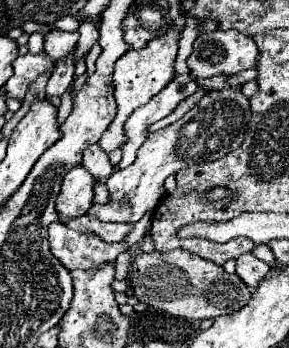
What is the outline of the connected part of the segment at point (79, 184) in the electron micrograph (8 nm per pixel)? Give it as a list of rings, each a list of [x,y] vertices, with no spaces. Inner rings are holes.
[[[75,165],[65,175],[61,193],[57,197],[57,213],[61,221],[81,217],[89,211],[93,205],[93,185],[95,177],[83,165]]]

